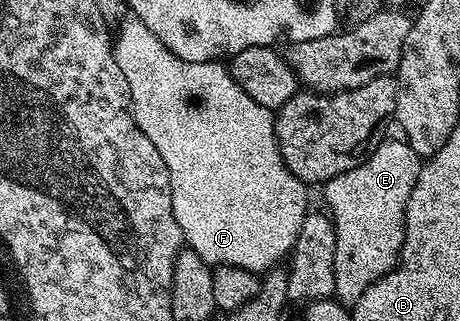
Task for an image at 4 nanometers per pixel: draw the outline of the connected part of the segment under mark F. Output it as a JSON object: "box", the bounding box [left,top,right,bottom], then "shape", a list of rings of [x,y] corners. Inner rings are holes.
{"box":[114,16,310,276],"shape":[[[128,16],[128,19],[121,24],[120,31],[117,33],[115,31],[114,53],[118,60],[118,68],[122,68],[122,76],[126,76],[126,84],[130,84],[132,114],[136,118],[136,126],[142,128],[142,132],[150,140],[150,144],[154,144],[154,148],[158,148],[162,160],[166,160],[166,168],[170,172],[174,216],[178,228],[184,233],[187,249],[194,251],[204,263],[212,268],[233,266],[249,270],[250,273],[260,276],[279,267],[292,253],[299,226],[310,211],[310,205],[308,205],[309,187],[290,173],[280,155],[280,145],[276,143],[276,120],[273,111],[262,108],[262,104],[258,104],[258,100],[250,100],[250,96],[246,96],[246,92],[242,92],[242,88],[238,88],[238,84],[233,80],[232,74],[229,73],[227,65],[223,61],[191,62],[174,56],[174,52],[170,52],[166,48],[166,44],[162,44],[162,40],[158,40],[158,36],[154,36],[154,32],[150,32],[150,28],[146,28],[146,24],[142,24],[142,20],[138,20],[135,16]]]}

